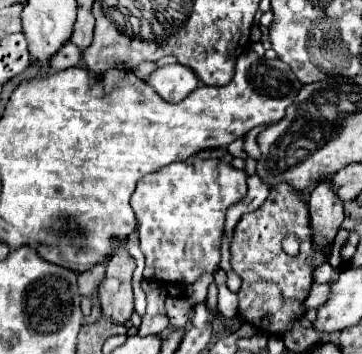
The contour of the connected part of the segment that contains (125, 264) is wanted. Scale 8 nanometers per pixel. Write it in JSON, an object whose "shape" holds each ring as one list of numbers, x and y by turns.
{"shape":[[119,249,107,261,107,275,99,285,99,307,101,315,111,319,113,323,125,323,133,313,133,291,131,291,131,275,135,271,135,261,125,251]]}

